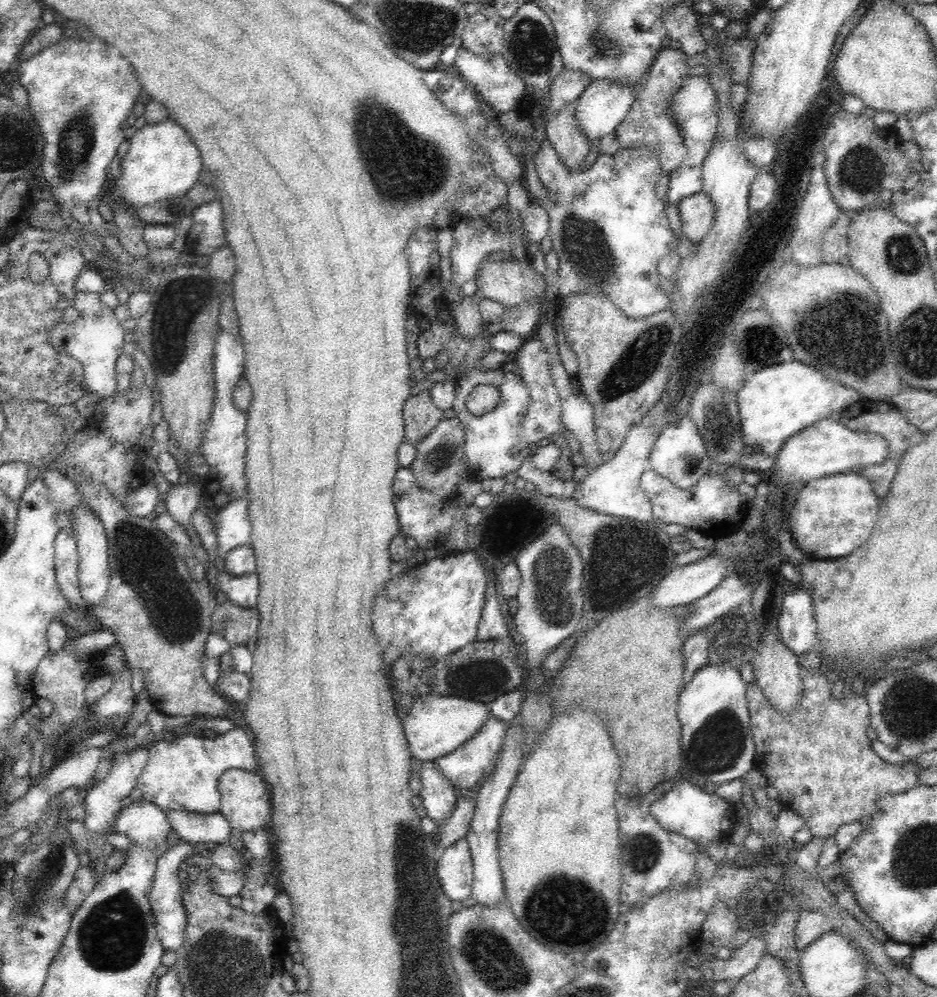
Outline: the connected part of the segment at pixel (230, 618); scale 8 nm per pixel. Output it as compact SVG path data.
M226 599L213 610L211 634L222 637L230 645L246 645L252 637L257 637L260 617L257 607L244 608Z

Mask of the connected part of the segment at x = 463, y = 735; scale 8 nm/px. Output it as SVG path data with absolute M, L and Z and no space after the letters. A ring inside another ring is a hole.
M438 694L420 695L415 698L412 706L407 711L406 724L403 729L409 742L409 749L413 758L422 762L432 762L444 754L462 746L480 726L491 716L488 706L458 698L458 696L438 696Z

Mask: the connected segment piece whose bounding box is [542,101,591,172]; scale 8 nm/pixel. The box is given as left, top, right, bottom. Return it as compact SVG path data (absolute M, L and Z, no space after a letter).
M576 101L547 118L543 134L552 143L561 162L571 170L580 170L590 151L591 143L576 125Z

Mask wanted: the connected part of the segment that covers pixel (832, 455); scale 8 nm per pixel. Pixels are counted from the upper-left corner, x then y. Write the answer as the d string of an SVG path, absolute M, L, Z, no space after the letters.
M830 417L823 418L788 438L776 457L773 479L779 477L784 483L800 480L806 484L820 476L879 465L886 460L888 453L889 444L883 436L862 430L850 430L840 421L837 422Z

